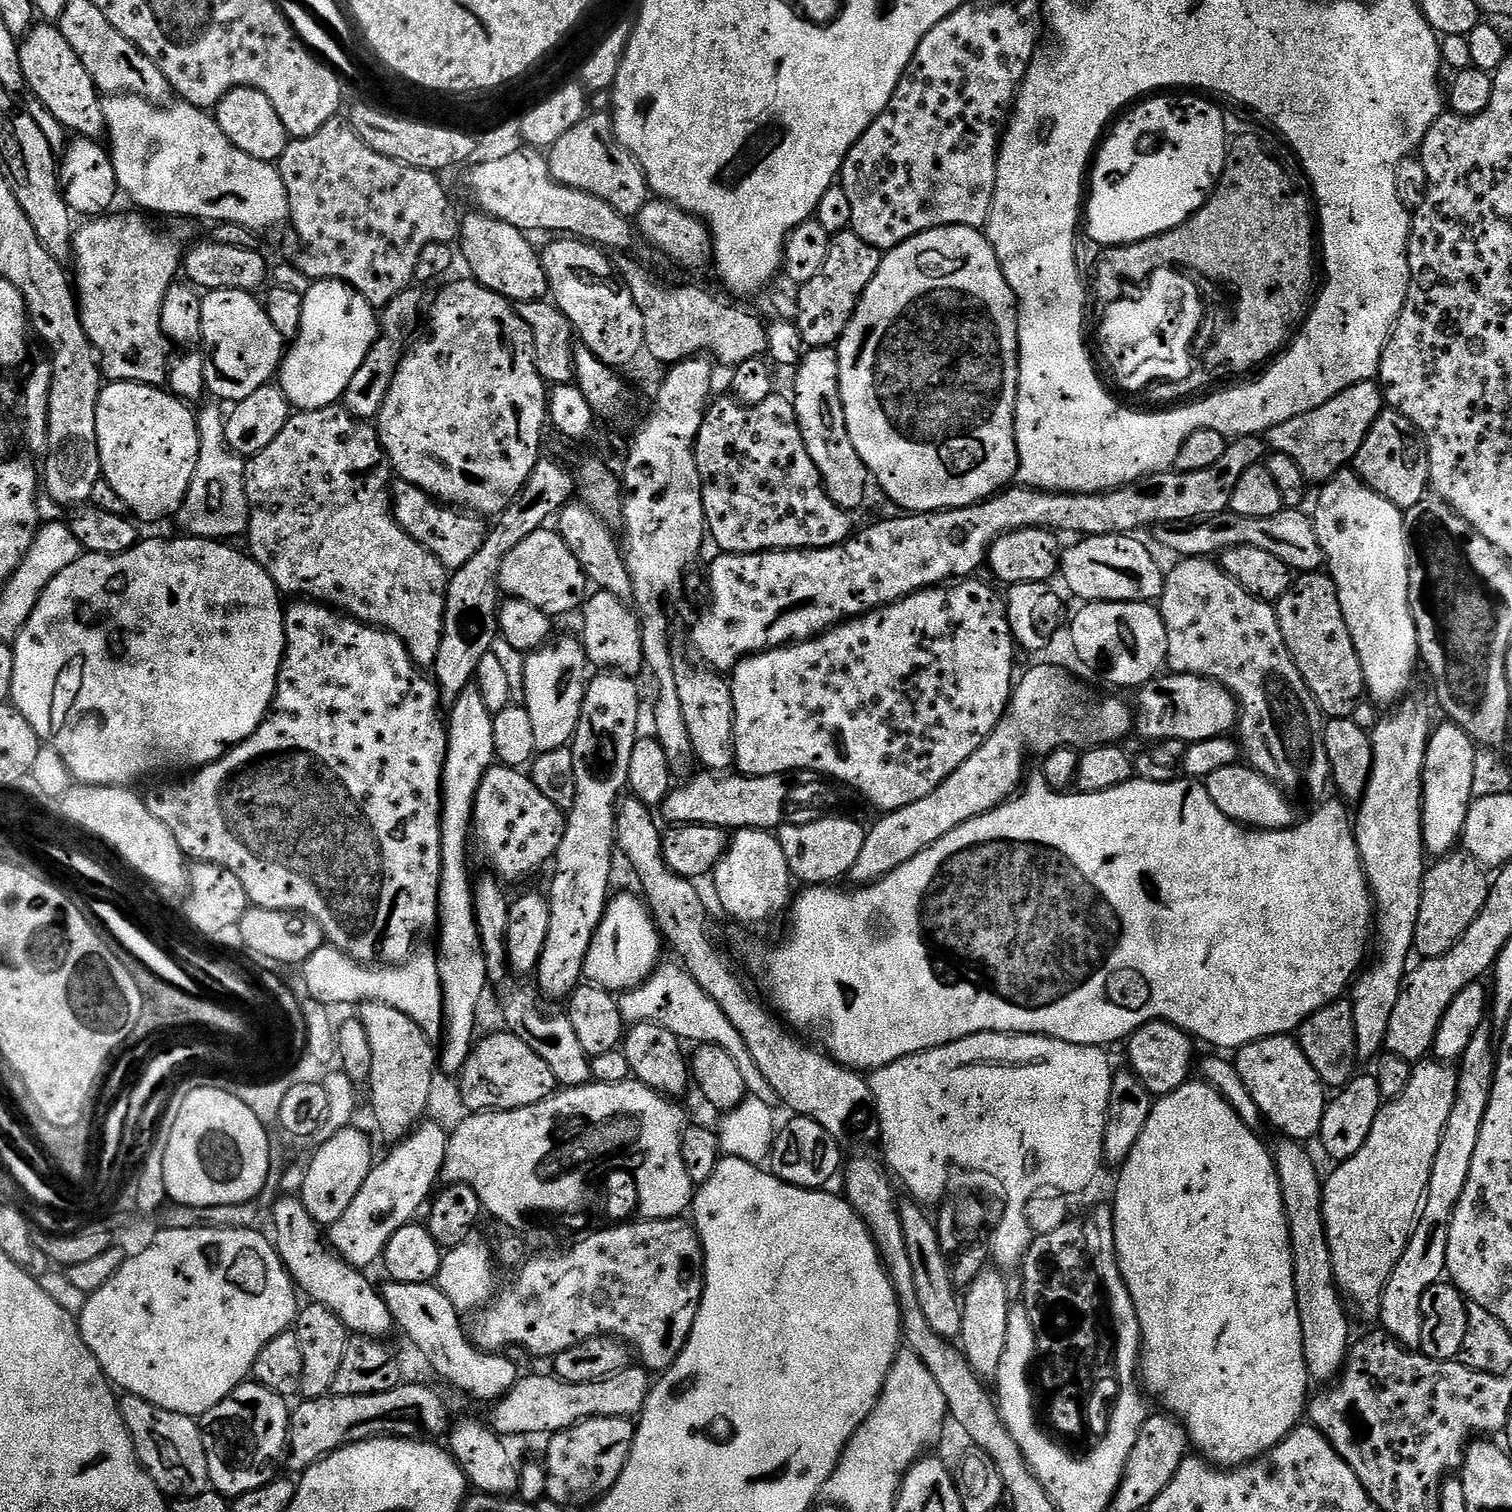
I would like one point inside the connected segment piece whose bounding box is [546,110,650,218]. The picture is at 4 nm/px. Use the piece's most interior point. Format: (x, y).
(589, 158)

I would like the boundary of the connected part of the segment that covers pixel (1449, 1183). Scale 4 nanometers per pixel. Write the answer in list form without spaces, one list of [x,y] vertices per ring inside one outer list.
[[[1485,1022],[1474,1030],[1474,1038],[1462,1050],[1456,1077],[1458,1090],[1454,1094],[1454,1106],[1450,1106],[1450,1118],[1446,1118],[1446,1126],[1442,1130],[1442,1142],[1438,1142],[1438,1154],[1434,1154],[1434,1166],[1430,1170],[1430,1182],[1424,1191],[1424,1202],[1420,1205],[1420,1215],[1416,1227],[1412,1229],[1412,1237],[1408,1240],[1406,1250],[1402,1250],[1402,1258],[1398,1258],[1398,1266],[1394,1266],[1394,1274],[1386,1282],[1386,1290],[1382,1294],[1378,1324],[1396,1343],[1404,1348],[1419,1349],[1422,1338],[1422,1294],[1430,1290],[1430,1286],[1441,1283],[1448,1263],[1446,1262],[1446,1246],[1450,1238],[1450,1222],[1458,1202],[1462,1198],[1462,1190],[1466,1190],[1466,1178],[1470,1178],[1470,1162],[1474,1162],[1474,1150],[1478,1147],[1478,1134],[1482,1134],[1482,1118],[1486,1118],[1486,1106],[1490,1106],[1490,1094],[1496,1077],[1496,1061],[1494,1059],[1494,1040],[1492,1044],[1491,1023]]]

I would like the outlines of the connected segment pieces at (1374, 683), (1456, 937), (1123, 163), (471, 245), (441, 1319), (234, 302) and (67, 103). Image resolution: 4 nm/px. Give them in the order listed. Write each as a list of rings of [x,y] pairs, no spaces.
[[[1352,474],[1329,480],[1319,492],[1320,501],[1314,511],[1318,542],[1324,551],[1326,571],[1338,586],[1342,614],[1362,662],[1367,695],[1377,706],[1399,705],[1409,695],[1408,687],[1420,660],[1418,634],[1410,610],[1404,512]]]
[[[1463,851],[1441,855],[1436,865],[1424,874],[1424,885],[1420,895],[1418,926],[1414,934],[1414,952],[1417,957],[1445,956],[1466,934],[1466,930],[1478,918],[1488,897],[1490,876],[1480,867],[1476,859]]]
[[[1153,95],[1129,107],[1111,125],[1095,153],[1090,168],[1090,187],[1086,192],[1086,224],[1088,220],[1088,236],[1094,243],[1099,246],[1133,244],[1162,234],[1189,220],[1212,195],[1216,181],[1224,173],[1230,131],[1224,125],[1219,106],[1196,96],[1199,95]]]
[[[473,210],[474,212],[470,213],[469,216],[465,215],[463,217],[461,226],[460,226],[460,236],[462,237],[462,241],[464,240],[464,256],[462,252],[462,260],[465,260],[468,263],[468,268],[470,271],[471,279],[475,280],[477,284],[480,284],[483,288],[489,288],[490,290],[494,290],[500,296],[504,296],[508,300],[513,302],[519,302],[522,300],[543,300],[545,297],[549,295],[548,291],[548,279],[546,278],[546,274],[544,273],[544,267],[540,265],[540,258],[537,252],[537,249],[532,249],[532,244],[527,235],[523,231],[517,229],[514,225],[510,225],[510,223],[502,220],[496,220],[494,217],[488,215],[487,213],[481,210]]]
[[[388,1282],[388,1285],[383,1285],[382,1295],[384,1301],[386,1302],[386,1306],[390,1306],[390,1314],[393,1315],[395,1320],[395,1327],[397,1329],[404,1331],[404,1336],[409,1340],[410,1343],[413,1344],[414,1347],[420,1351],[420,1356],[425,1360],[426,1363],[429,1364],[430,1367],[433,1368],[434,1371],[437,1372],[438,1375],[441,1376],[442,1379],[445,1380],[448,1384],[453,1384],[454,1387],[457,1388],[460,1392],[469,1392],[470,1395],[473,1396],[476,1400],[488,1400],[487,1402],[495,1402],[500,1399],[501,1396],[504,1395],[505,1392],[508,1392],[512,1389],[513,1385],[516,1384],[516,1381],[520,1379],[522,1372],[521,1369],[516,1369],[516,1364],[511,1360],[511,1355],[508,1354],[489,1354],[479,1348],[476,1347],[475,1344],[472,1343],[469,1333],[466,1331],[466,1324],[463,1324],[461,1313],[457,1312],[456,1307],[454,1306],[454,1302],[450,1302],[450,1298],[446,1298],[446,1294],[442,1294],[442,1290],[435,1283],[431,1284],[398,1284],[395,1282]]]
[[[242,290],[208,292],[202,299],[204,387],[220,400],[235,402],[250,398],[254,390],[273,383],[285,356],[286,341],[266,314],[263,303]]]
[[[40,22],[31,27],[27,35],[20,40],[20,58],[22,74],[26,74],[28,83],[27,91],[36,96],[38,102],[42,102],[42,106],[46,106],[46,110],[50,110],[50,114],[54,114],[54,118],[58,118],[58,122],[62,122],[62,126],[69,133],[94,141],[99,141],[105,135],[106,129],[102,114],[104,101],[101,93],[97,92],[90,74],[86,74],[86,66],[82,66],[82,62],[78,62],[78,54],[74,54],[74,50],[70,50],[70,42],[66,42],[66,38],[62,38],[60,29],[55,23]]]

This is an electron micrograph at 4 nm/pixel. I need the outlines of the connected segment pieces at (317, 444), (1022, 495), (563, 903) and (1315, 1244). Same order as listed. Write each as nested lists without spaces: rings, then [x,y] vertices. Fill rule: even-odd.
[[[337,403],[337,404],[332,404],[332,405],[328,405],[328,406],[326,406],[326,407],[325,407],[325,408],[324,408],[324,409],[310,409],[310,410],[308,410],[308,411],[297,411],[297,412],[296,412],[296,413],[295,413],[295,414],[292,414],[292,415],[289,415],[289,417],[288,417],[288,421],[287,421],[287,422],[286,422],[286,426],[285,426],[285,427],[284,427],[284,429],[283,429],[283,430],[282,430],[282,434],[278,434],[278,438],[274,438],[274,442],[270,442],[270,446],[266,446],[266,450],[262,450],[262,451],[261,451],[261,452],[260,452],[260,453],[259,453],[259,454],[258,454],[258,455],[257,455],[257,456],[254,456],[254,457],[251,457],[251,459],[249,459],[249,460],[248,460],[248,461],[247,461],[247,464],[246,464],[246,467],[245,467],[245,470],[244,470],[244,485],[245,485],[245,486],[246,486],[246,494],[247,494],[247,495],[248,495],[248,502],[249,502],[249,505],[250,505],[250,511],[249,511],[249,514],[248,514],[248,530],[247,530],[247,533],[246,533],[246,541],[247,541],[247,540],[248,540],[248,548],[249,548],[249,549],[248,549],[248,548],[247,548],[247,551],[248,551],[248,552],[249,552],[249,553],[250,553],[250,555],[251,555],[251,557],[252,557],[252,559],[254,559],[254,560],[257,560],[257,561],[258,561],[258,562],[259,562],[259,563],[260,563],[260,565],[261,565],[261,566],[262,566],[262,567],[263,567],[263,568],[264,568],[264,569],[265,569],[265,570],[266,570],[266,574],[270,574],[270,578],[271,578],[271,579],[272,579],[272,581],[274,581],[274,583],[276,583],[276,591],[277,591],[277,593],[280,593],[280,594],[283,594],[283,595],[284,595],[284,596],[285,596],[285,597],[287,597],[287,596],[286,596],[286,595],[288,595],[288,598],[307,598],[307,599],[309,599],[309,600],[311,600],[311,601],[313,601],[313,602],[319,602],[319,603],[322,603],[322,604],[327,604],[327,605],[328,605],[328,607],[329,607],[329,608],[335,608],[335,609],[337,609],[337,610],[339,610],[339,611],[341,611],[341,612],[343,612],[343,613],[345,613],[345,614],[347,614],[347,615],[350,615],[350,616],[352,616],[352,617],[353,617],[353,618],[354,618],[354,619],[356,619],[356,620],[358,620],[358,621],[360,621],[360,623],[362,623],[362,624],[366,624],[366,625],[369,625],[369,626],[371,626],[371,627],[373,627],[373,628],[382,628],[382,629],[384,629],[384,631],[385,631],[385,632],[393,632],[393,633],[394,633],[394,634],[395,634],[395,636],[396,636],[396,637],[398,637],[398,639],[399,639],[399,640],[400,640],[400,641],[401,641],[401,642],[402,642],[402,643],[403,643],[403,644],[404,644],[404,645],[405,645],[405,646],[406,646],[406,650],[407,650],[407,651],[408,651],[408,653],[410,653],[410,655],[412,655],[412,660],[413,660],[413,662],[414,662],[414,663],[416,663],[416,667],[417,667],[417,668],[419,668],[419,669],[421,669],[421,670],[428,670],[428,669],[431,669],[431,668],[432,668],[432,667],[433,667],[433,665],[435,665],[435,662],[436,662],[436,659],[437,659],[437,658],[438,658],[438,646],[439,646],[439,644],[440,644],[440,643],[442,643],[442,626],[443,626],[443,625],[444,625],[444,611],[445,611],[445,610],[446,610],[446,598],[445,598],[445,597],[444,597],[444,596],[445,596],[445,595],[446,595],[446,594],[447,594],[447,593],[448,593],[448,581],[449,581],[449,579],[450,579],[450,572],[449,572],[449,569],[446,569],[446,568],[444,568],[444,567],[443,567],[443,566],[442,566],[442,562],[438,562],[438,558],[434,558],[434,554],[430,554],[430,550],[426,550],[426,546],[418,546],[418,542],[414,542],[414,538],[410,538],[410,534],[406,534],[406,530],[402,530],[402,526],[398,526],[398,522],[397,522],[397,521],[396,521],[396,519],[395,519],[395,518],[393,518],[393,516],[392,516],[392,490],[391,490],[391,487],[392,487],[392,485],[393,485],[393,483],[394,483],[394,469],[393,469],[393,466],[392,466],[392,464],[391,464],[391,463],[390,463],[390,462],[389,462],[389,460],[388,460],[388,455],[387,455],[387,454],[386,454],[386,450],[385,450],[385,449],[384,449],[384,447],[383,447],[383,446],[382,446],[382,442],[381,442],[381,441],[380,441],[380,434],[379,434],[379,431],[377,431],[377,429],[376,429],[376,428],[375,428],[375,427],[373,427],[373,425],[372,425],[372,424],[371,424],[371,423],[369,423],[369,421],[367,421],[367,420],[357,420],[357,419],[356,419],[356,417],[355,417],[355,416],[352,416],[352,415],[350,415],[350,414],[349,414],[349,413],[348,413],[348,412],[347,412],[347,410],[345,410],[345,408],[344,408],[344,407],[342,407],[342,406],[341,406],[341,405],[340,405],[340,404],[339,404],[339,403]]]
[[[1238,436],[1229,443],[1226,454],[1214,462],[1214,466],[1206,466],[1206,470],[1196,470],[1194,472],[1177,472],[1169,470],[1159,472],[1153,476],[1146,477],[1133,484],[1127,484],[1121,488],[1114,488],[1111,492],[1041,492],[1038,488],[1026,488],[1023,486],[1009,486],[990,496],[986,500],[981,500],[978,504],[971,504],[965,508],[945,508],[943,512],[918,512],[915,514],[896,514],[893,520],[880,520],[877,524],[872,524],[869,528],[857,531],[848,537],[844,543],[833,548],[799,548],[798,550],[786,550],[785,552],[759,552],[758,554],[742,554],[741,556],[729,556],[727,554],[717,555],[717,560],[708,568],[708,605],[700,612],[700,617],[692,624],[692,648],[701,656],[707,667],[721,673],[731,673],[732,669],[745,660],[747,656],[756,656],[760,652],[768,652],[771,648],[783,648],[789,644],[794,644],[802,640],[812,640],[816,636],[822,635],[830,628],[835,628],[837,624],[844,623],[857,616],[865,616],[876,608],[885,608],[887,604],[897,604],[902,598],[910,594],[920,592],[923,588],[934,588],[947,585],[949,582],[963,581],[965,578],[972,578],[977,575],[979,568],[985,567],[988,550],[992,543],[998,538],[1006,535],[1007,532],[1017,532],[1023,528],[1046,528],[1057,534],[1063,532],[1077,532],[1077,537],[1105,536],[1106,534],[1136,534],[1139,528],[1151,529],[1158,524],[1166,522],[1182,522],[1183,520],[1202,520],[1206,516],[1217,516],[1230,509],[1230,498],[1234,494],[1234,486],[1238,486],[1238,478],[1246,474],[1255,464],[1261,463],[1266,456],[1266,444],[1260,436]]]
[[[600,670],[589,679],[584,690],[578,726],[570,745],[574,758],[576,797],[574,806],[566,812],[562,842],[554,857],[556,873],[552,876],[552,885],[546,888],[550,906],[550,931],[546,934],[546,946],[542,946],[540,965],[534,973],[538,991],[544,998],[553,996],[554,999],[563,1001],[576,991],[584,976],[586,954],[608,908],[608,887],[612,884],[612,852],[614,856],[617,851],[616,809],[622,799],[620,791],[628,788],[630,754],[638,739],[636,731],[640,728],[640,688],[635,683],[637,681],[631,676],[613,670]]]
[[[1287,1138],[1277,1139],[1277,1144],[1271,1145],[1270,1151],[1272,1153],[1272,1161],[1276,1164],[1276,1173],[1280,1179],[1280,1189],[1282,1190],[1282,1202],[1284,1203],[1284,1213],[1288,1219],[1288,1233],[1290,1234],[1290,1246],[1292,1247],[1292,1265],[1294,1266],[1294,1294],[1298,1302],[1298,1322],[1302,1322],[1302,1350],[1306,1358],[1306,1366],[1308,1367],[1308,1375],[1313,1381],[1328,1380],[1327,1382],[1335,1381],[1339,1376],[1341,1368],[1344,1366],[1344,1360],[1348,1357],[1348,1350],[1350,1347],[1350,1339],[1348,1340],[1348,1316],[1344,1313],[1346,1309],[1345,1301],[1342,1299],[1342,1293],[1336,1283],[1336,1275],[1332,1269],[1332,1255],[1328,1249],[1328,1235],[1324,1229],[1324,1209],[1322,1207],[1324,1202],[1324,1193],[1322,1191],[1322,1172],[1316,1169],[1316,1164],[1312,1161],[1312,1156],[1307,1152],[1305,1145],[1298,1140],[1290,1140]]]

